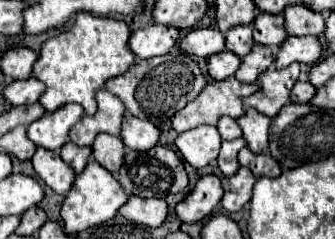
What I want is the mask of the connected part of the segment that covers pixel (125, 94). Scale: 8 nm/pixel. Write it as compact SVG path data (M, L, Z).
M172 49L168 55L142 59L132 65L124 75L112 77L106 81L104 89L112 95L120 97L126 111L140 119L168 119L176 111L180 111L188 101L198 97L202 87L206 85L206 75L200 71L192 57L180 53L180 49Z

